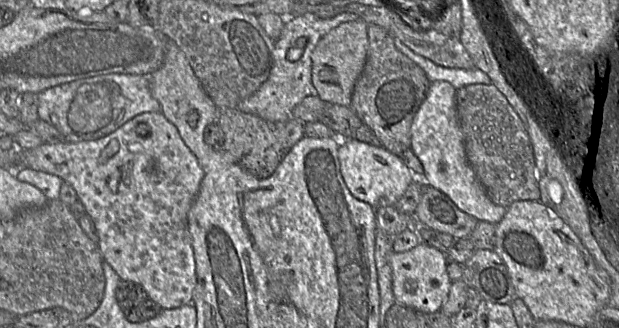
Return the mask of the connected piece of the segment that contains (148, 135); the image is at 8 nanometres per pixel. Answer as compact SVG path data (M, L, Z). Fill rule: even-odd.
M161 111L139 114L111 134L97 140L42 143L36 148L21 149L19 165L56 175L74 188L86 213L95 224L103 260L121 280L141 286L147 297L163 310L192 302L197 277L187 217L198 194L204 171L195 155L185 145L177 128ZM113 140L119 144L118 152L104 164L100 163L100 155Z

